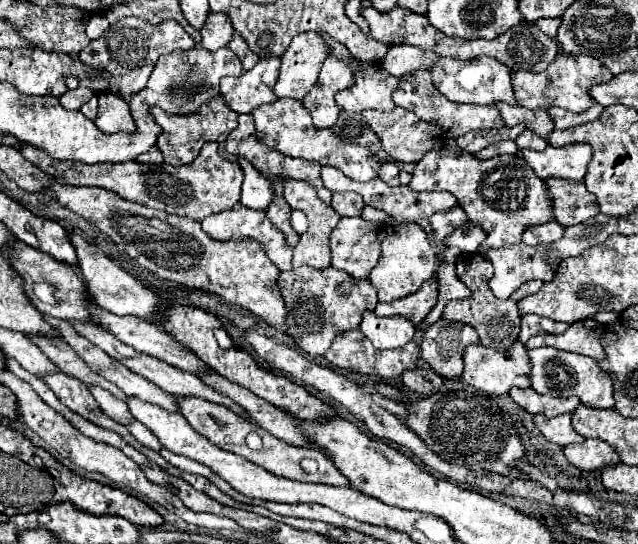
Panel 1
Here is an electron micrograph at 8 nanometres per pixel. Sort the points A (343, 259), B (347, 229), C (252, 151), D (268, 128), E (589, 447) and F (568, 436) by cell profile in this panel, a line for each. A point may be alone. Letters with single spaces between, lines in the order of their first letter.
A B
C
D
E
F

